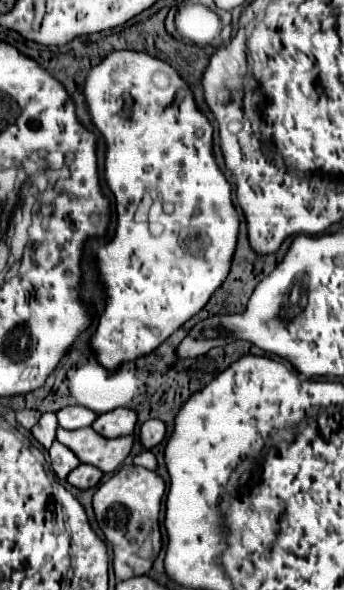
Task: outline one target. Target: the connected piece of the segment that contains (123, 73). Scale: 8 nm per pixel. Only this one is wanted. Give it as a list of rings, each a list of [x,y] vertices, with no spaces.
[[[112,51],[110,55],[106,55],[106,59],[92,67],[88,77],[86,77],[86,85],[84,85],[84,95],[86,95],[86,103],[92,115],[92,123],[96,125],[96,129],[104,135],[106,139],[106,181],[108,187],[112,189],[114,197],[116,197],[116,213],[118,213],[118,227],[114,233],[114,239],[108,245],[100,245],[98,249],[98,271],[100,271],[100,281],[106,287],[106,309],[100,315],[98,321],[98,329],[92,337],[92,349],[98,355],[98,361],[104,367],[116,369],[126,361],[138,359],[146,353],[150,353],[152,349],[156,349],[172,331],[176,331],[180,325],[184,325],[192,315],[196,315],[212,297],[212,293],[222,285],[222,281],[226,279],[228,271],[230,271],[230,261],[236,249],[236,237],[238,237],[238,215],[232,207],[232,187],[226,181],[226,177],[220,173],[216,159],[212,155],[212,121],[202,115],[192,99],[190,87],[180,79],[180,75],[162,59],[156,59],[152,55],[146,53],[138,53],[138,51]]]

